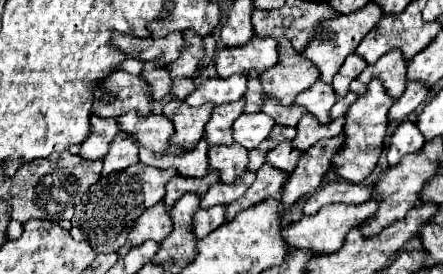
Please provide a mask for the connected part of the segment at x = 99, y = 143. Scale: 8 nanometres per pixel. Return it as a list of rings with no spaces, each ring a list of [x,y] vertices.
[[[92,114],[90,116],[90,134],[82,142],[78,156],[84,160],[104,158],[104,154],[116,134],[118,134],[118,124],[114,118],[100,118],[100,116]]]

